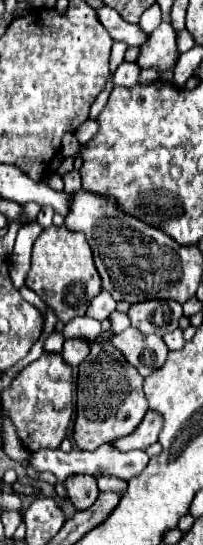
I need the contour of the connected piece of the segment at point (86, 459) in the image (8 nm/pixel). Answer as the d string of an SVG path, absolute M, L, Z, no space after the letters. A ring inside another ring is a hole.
M101 445L97 451L81 451L81 449L73 449L69 453L61 451L61 449L39 449L35 453L29 453L29 463L35 471L51 471L59 481L55 484L57 494L62 498L67 498L66 490L64 488L65 479L71 475L79 475L79 473L87 473L87 475L115 475L121 477L125 481L129 481L131 477L139 475L147 463L149 463L149 455L145 451L129 451L129 453L119 453L115 447Z

